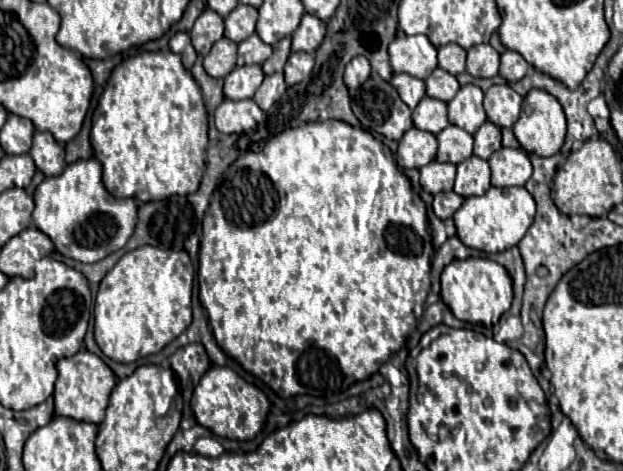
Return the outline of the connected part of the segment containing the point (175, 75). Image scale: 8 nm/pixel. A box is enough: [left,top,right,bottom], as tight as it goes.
[90,52,208,202]

